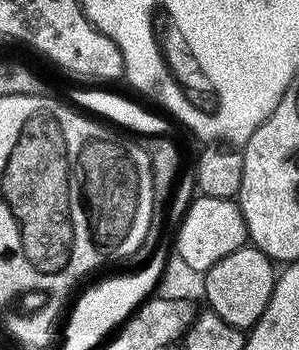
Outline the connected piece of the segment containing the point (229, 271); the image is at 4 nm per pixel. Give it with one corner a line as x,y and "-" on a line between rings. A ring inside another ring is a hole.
253,244
241,246
236,252
224,256
212,268
205,271
206,298
210,301
209,309
219,314
229,326
246,332
264,316
264,308
272,300
276,281
275,263
-
275,269
275,270
274,270

